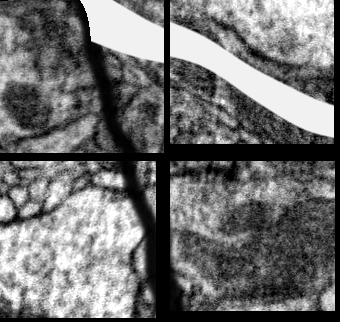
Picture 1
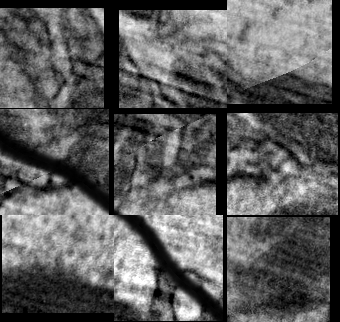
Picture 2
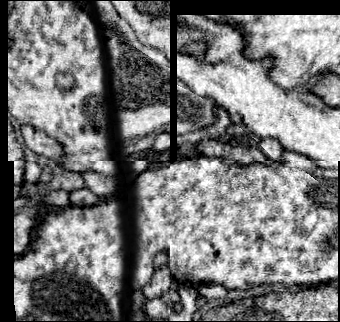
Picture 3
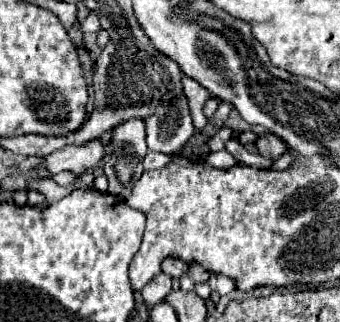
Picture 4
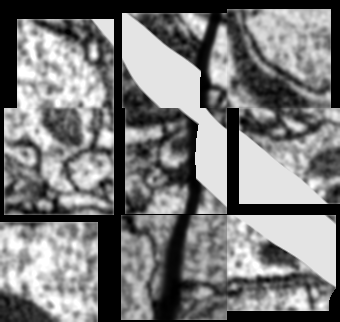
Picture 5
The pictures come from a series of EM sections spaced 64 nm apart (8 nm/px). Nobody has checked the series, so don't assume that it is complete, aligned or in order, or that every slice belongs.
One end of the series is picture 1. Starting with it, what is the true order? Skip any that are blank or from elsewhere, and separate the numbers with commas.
1, 2, 4, 5, 3

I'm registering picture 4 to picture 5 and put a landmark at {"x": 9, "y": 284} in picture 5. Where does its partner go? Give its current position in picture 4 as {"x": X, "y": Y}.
{"x": 20, "y": 264}

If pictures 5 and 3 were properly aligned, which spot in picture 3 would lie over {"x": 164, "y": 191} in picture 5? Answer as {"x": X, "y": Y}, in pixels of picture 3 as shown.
{"x": 152, "y": 177}

